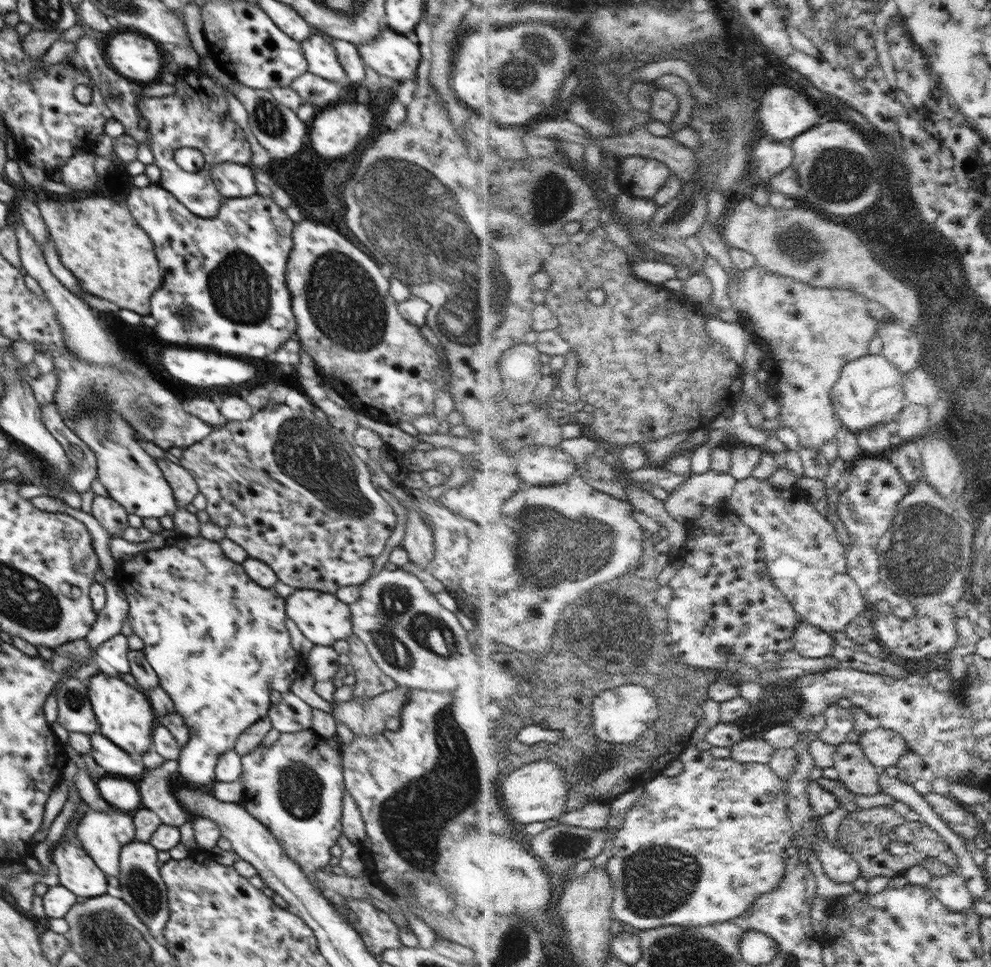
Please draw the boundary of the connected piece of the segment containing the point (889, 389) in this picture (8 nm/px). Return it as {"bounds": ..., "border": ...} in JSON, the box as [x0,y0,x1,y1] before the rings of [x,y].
{"bounds":[832,353,909,434],"border":[[[882,353],[870,354],[846,364],[832,397],[840,425],[848,425],[860,434],[876,425],[892,422],[895,416],[901,416],[909,405],[907,394],[903,370]]]}

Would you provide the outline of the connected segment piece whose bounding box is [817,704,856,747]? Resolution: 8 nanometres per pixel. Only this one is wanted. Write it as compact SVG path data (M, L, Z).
M840 704L834 705L826 716L827 726L817 735L840 747L848 740L848 734L856 728L856 716L850 708L842 708Z

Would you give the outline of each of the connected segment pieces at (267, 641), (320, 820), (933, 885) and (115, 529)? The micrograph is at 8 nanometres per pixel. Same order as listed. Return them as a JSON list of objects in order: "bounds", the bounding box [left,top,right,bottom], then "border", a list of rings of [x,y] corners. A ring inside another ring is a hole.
[{"bounds":[117,536,308,790],"border":[[[179,536],[172,545],[138,553],[131,561],[126,560],[119,565],[117,579],[124,588],[129,601],[128,624],[132,627],[133,633],[144,641],[142,652],[150,666],[156,671],[159,686],[168,694],[168,697],[172,700],[174,712],[184,720],[190,731],[188,743],[181,748],[180,757],[177,759],[179,773],[177,778],[193,788],[211,790],[212,786],[218,781],[214,774],[214,768],[219,762],[219,757],[226,752],[235,750],[234,745],[239,740],[238,736],[247,732],[248,728],[267,716],[272,706],[270,692],[272,690],[280,690],[282,694],[286,690],[290,692],[293,682],[308,672],[306,658],[294,650],[290,644],[290,634],[288,634],[288,629],[286,629],[284,623],[287,616],[284,610],[285,598],[277,593],[275,587],[262,588],[259,584],[256,584],[246,574],[242,564],[233,562],[224,556],[218,541],[206,540],[206,538],[200,536]]]},{"bounds":[238,730,345,895],"border":[[[304,730],[296,733],[280,733],[278,740],[271,746],[259,745],[253,752],[241,758],[240,779],[244,781],[244,796],[238,804],[272,832],[288,857],[302,867],[304,873],[310,877],[310,881],[316,885],[316,889],[325,895],[330,892],[316,882],[314,873],[330,862],[330,848],[336,844],[340,833],[343,832],[341,817],[345,780],[340,756],[340,750],[330,748],[324,737],[313,731]]]},{"bounds":[928,872,974,912],"border":[[[956,872],[948,876],[932,876],[928,888],[954,912],[962,912],[972,907],[974,903],[974,898],[966,886],[966,880]]]},{"bounds":[91,494,129,536],"border":[[[95,494],[91,510],[91,515],[104,525],[110,536],[114,536],[116,533],[123,534],[126,527],[129,526],[126,509],[111,497]]]}]

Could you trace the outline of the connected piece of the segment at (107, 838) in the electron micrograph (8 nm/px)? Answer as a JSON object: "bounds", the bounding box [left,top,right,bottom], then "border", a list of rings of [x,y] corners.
{"bounds":[77,807,135,877],"border":[[[110,807],[105,812],[98,809],[90,809],[77,824],[77,838],[82,843],[85,852],[96,862],[98,868],[104,874],[113,877],[118,876],[120,871],[120,851],[124,845],[135,840],[135,827],[132,813],[122,811],[117,807]]]}

